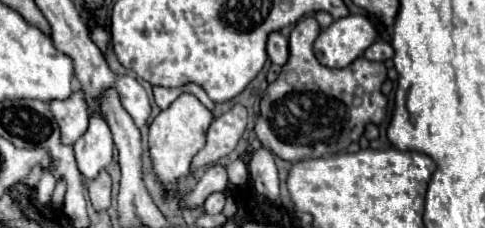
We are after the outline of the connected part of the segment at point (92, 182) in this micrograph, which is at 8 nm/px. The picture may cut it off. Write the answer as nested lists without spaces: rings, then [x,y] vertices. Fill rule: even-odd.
[[[105,169],[99,171],[95,179],[87,179],[85,187],[89,191],[89,199],[95,209],[107,209],[111,201],[111,177]]]

